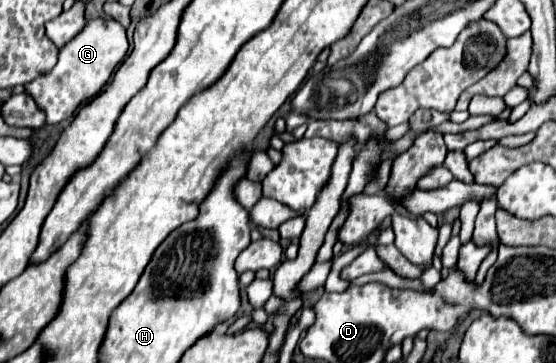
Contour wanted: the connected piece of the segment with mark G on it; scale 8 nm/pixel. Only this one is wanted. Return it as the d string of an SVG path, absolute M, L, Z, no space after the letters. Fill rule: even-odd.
M114 18L88 20L86 26L60 50L58 64L44 76L26 84L26 92L34 96L42 110L46 110L46 122L58 124L72 116L82 104L86 104L102 90L114 68L124 60L126 52L128 38L124 26L120 26Z

